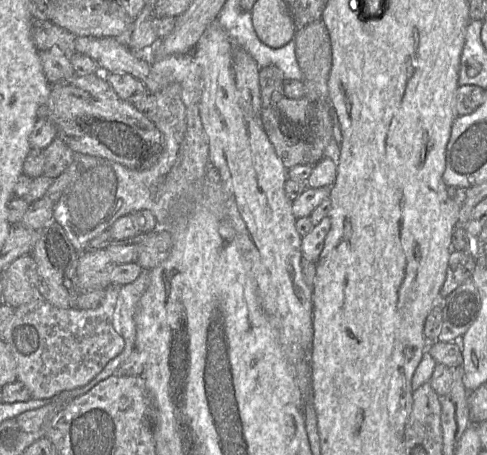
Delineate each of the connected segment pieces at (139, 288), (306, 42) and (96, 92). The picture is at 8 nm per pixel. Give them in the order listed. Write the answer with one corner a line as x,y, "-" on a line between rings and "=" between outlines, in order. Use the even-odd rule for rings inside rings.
142,270
132,283
120,288
113,314
113,327
124,340
123,350
111,359
106,366
90,381
91,388
100,381
117,373
121,364
135,348
136,324
135,315
139,301
150,282
148,270
=
321,19
296,30
296,58
303,72
305,96
290,98
284,91
284,75
273,65
259,70
261,91
261,123
285,167
298,164
315,165
333,139
333,107
329,99
328,79
332,67
331,41
=
94,74
53,83
37,117
49,119
57,127
57,136
74,153
87,154
117,162
129,169
144,170
154,166
162,155
164,140
154,122
139,112
133,103
119,98
111,85

